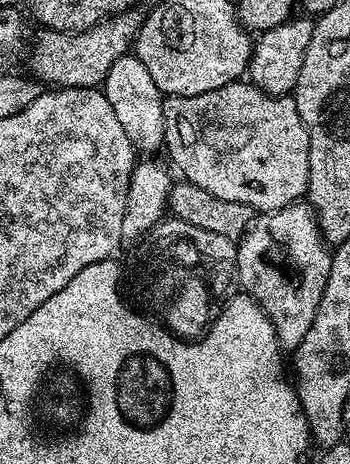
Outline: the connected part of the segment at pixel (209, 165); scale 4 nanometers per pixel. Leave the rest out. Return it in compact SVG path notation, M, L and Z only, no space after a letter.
M232 81L217 91L201 95L167 97L163 107L165 153L180 169L182 176L197 187L229 203L247 205L252 211L271 213L296 204L306 194L309 179L309 135L297 111L294 96L272 97L255 85Z

